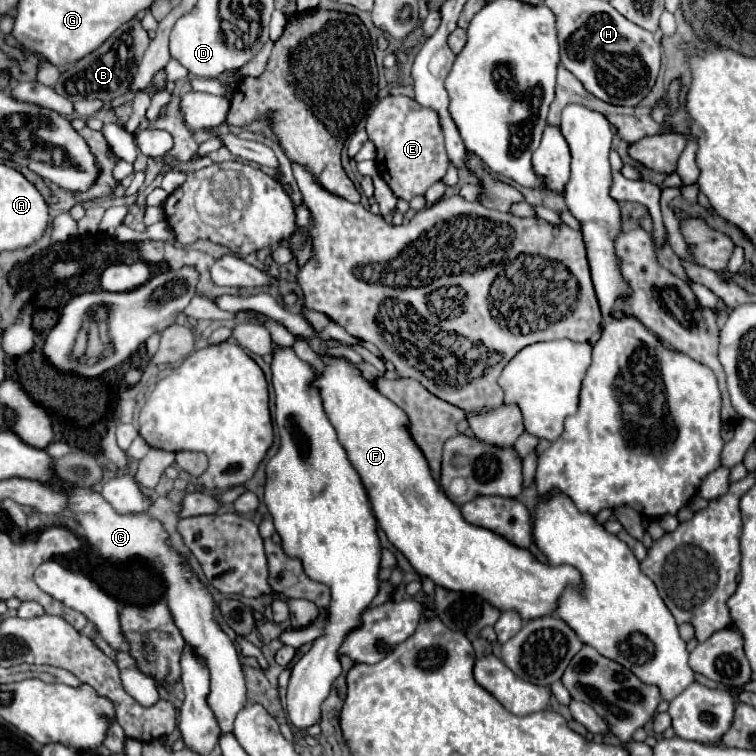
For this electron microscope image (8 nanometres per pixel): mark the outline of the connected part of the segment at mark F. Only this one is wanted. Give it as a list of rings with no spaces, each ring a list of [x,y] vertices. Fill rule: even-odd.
[[[320,354],[320,360],[324,372],[316,374],[312,386],[320,392],[324,412],[336,428],[350,464],[360,474],[380,528],[420,576],[448,590],[478,594],[500,612],[516,610],[522,620],[554,612],[562,590],[568,584],[580,586],[576,568],[538,562],[528,550],[516,548],[486,528],[468,524],[460,508],[432,478],[422,450],[410,438],[406,412],[382,396],[346,358]]]

